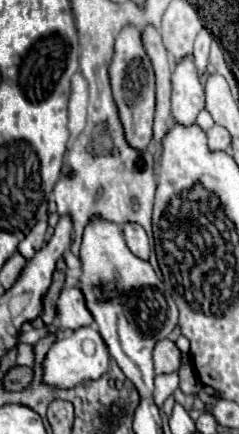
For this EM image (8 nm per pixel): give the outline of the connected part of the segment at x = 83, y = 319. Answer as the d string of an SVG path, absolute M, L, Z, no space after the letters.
M64 288L60 292L58 324L62 330L78 330L78 328L94 324L80 288Z

